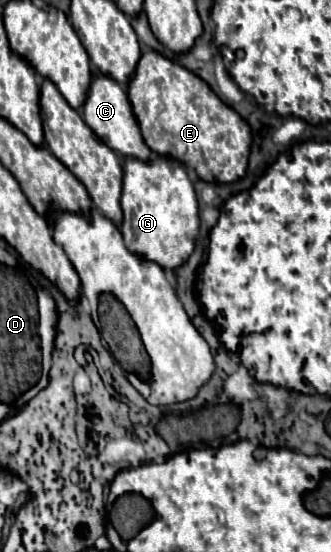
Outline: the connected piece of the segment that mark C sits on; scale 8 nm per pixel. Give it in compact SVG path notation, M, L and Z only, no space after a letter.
M103 73L93 75L93 81L87 91L87 99L81 107L81 113L83 113L85 123L95 131L95 135L103 143L107 143L107 147L111 147L113 151L121 153L123 157L131 155L135 159L149 159L151 157L151 149L145 145L141 131L139 131L139 125L137 125L137 119L131 111L127 91L109 75L103 75Z

